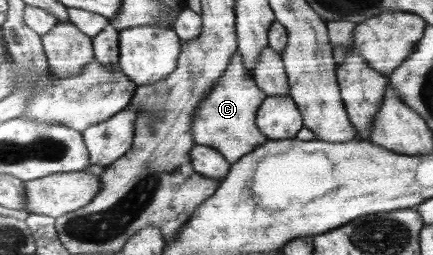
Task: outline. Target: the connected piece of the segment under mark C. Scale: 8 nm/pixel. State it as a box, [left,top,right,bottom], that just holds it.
[193,53,269,163]

